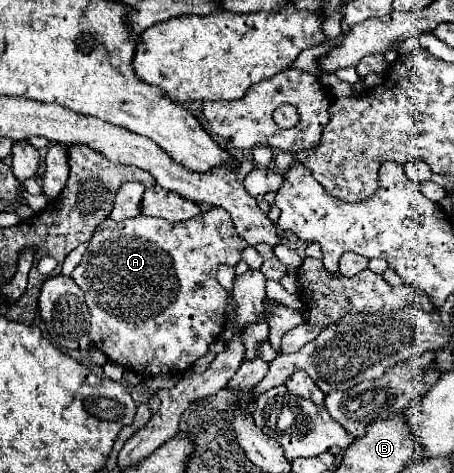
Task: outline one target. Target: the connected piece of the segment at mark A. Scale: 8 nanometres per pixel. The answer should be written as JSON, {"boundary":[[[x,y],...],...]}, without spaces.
{"boundary":[[[214,207],[214,209],[202,213],[196,219],[190,219],[190,221],[184,221],[184,223],[176,223],[176,225],[172,225],[172,223],[160,219],[160,217],[146,217],[146,215],[128,219],[128,221],[122,221],[122,223],[114,223],[112,219],[104,219],[102,225],[94,231],[94,237],[88,243],[88,251],[84,253],[82,263],[72,273],[72,279],[76,281],[76,285],[86,295],[86,303],[88,303],[88,309],[90,309],[90,315],[92,315],[92,319],[90,319],[90,339],[94,341],[94,345],[100,351],[104,351],[108,355],[108,359],[112,359],[112,363],[118,363],[118,365],[122,365],[126,369],[132,369],[132,371],[140,373],[140,375],[180,373],[180,371],[190,369],[196,359],[200,359],[202,355],[206,355],[208,345],[212,341],[220,339],[222,329],[226,325],[226,313],[224,313],[224,309],[226,309],[228,291],[216,281],[218,267],[220,265],[238,265],[240,259],[242,259],[240,255],[242,255],[244,249],[246,249],[246,241],[238,237],[236,227],[232,225],[230,215],[224,209],[220,209],[220,207]]]}

